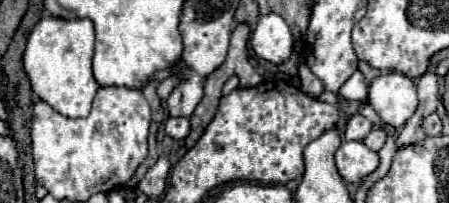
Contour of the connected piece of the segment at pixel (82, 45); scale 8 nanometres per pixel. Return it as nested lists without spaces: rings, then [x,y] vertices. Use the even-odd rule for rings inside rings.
[[[44,16],[30,32],[24,70],[30,80],[32,92],[50,104],[56,112],[68,118],[84,118],[92,108],[92,100],[98,92],[98,84],[92,74],[94,56],[94,24],[88,18],[64,20],[54,16]]]

